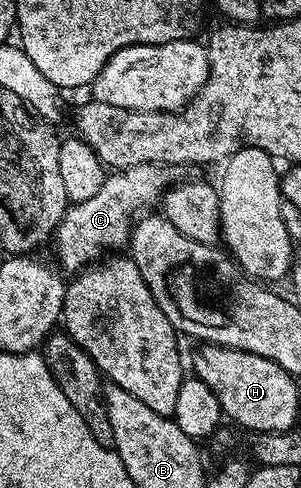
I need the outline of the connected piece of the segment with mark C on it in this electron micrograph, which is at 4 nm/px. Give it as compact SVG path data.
M146 164L120 168L104 175L101 190L85 202L71 204L61 218L57 229L60 258L67 264L75 264L78 260L90 261L90 256L102 248L126 249L131 238L131 218L154 213L160 207L165 189L176 183L175 172L171 166Z

